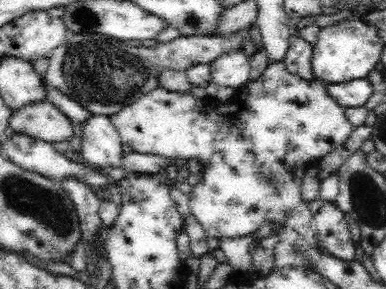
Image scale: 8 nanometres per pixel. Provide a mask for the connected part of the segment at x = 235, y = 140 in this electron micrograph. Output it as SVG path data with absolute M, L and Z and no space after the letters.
M270 61L267 69L259 77L249 78L249 80L235 90L234 96L228 101L223 102L215 96L196 97L190 92L171 92L170 89L157 86L157 88L145 92L135 102L131 102L125 108L121 108L119 112L112 114L110 120L120 135L122 143L128 150L141 154L154 154L178 162L193 158L197 159L200 165L201 178L197 184L192 186L190 192L187 194L188 206L191 210L191 215L199 221L199 225L203 227L203 231L205 231L208 237L243 238L243 236L251 236L251 234L259 230L264 222L272 223L271 235L277 237L277 243L273 248L273 264L275 265L273 269L293 268L295 270L303 270L304 272L317 272L314 256L319 253L329 255L327 251L322 250L322 245L318 241L317 232L315 232L312 224L315 213L310 209L309 202L303 199L301 195L301 182L303 182L303 176L305 176L305 172L307 172L310 164L317 162L320 158L335 150L335 148L343 145L345 140L354 132L354 129L349 123L348 118L345 117L344 108L339 106L332 96L329 96L325 85L323 86L315 80L305 80L295 74L289 73L281 61Z

